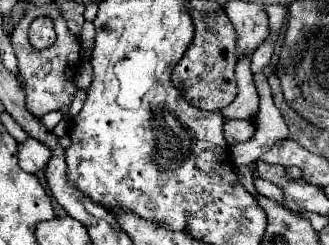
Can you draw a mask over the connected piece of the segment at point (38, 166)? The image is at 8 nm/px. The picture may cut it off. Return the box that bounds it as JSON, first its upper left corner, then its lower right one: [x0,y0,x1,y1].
[18,138,52,174]

